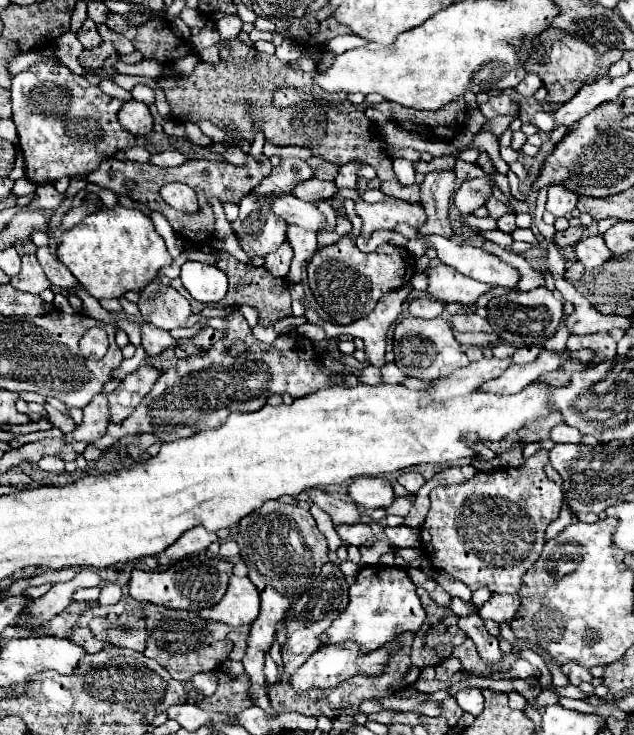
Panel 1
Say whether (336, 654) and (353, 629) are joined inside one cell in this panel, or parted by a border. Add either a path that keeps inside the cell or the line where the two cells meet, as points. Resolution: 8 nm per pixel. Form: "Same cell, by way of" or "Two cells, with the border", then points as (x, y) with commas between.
Two cells, with the border (320, 646), (343, 644), (347, 641), (352, 641), (359, 648), (360, 656), (368, 656), (369, 653), (374, 653), (377, 649), (382, 649), (391, 642)

